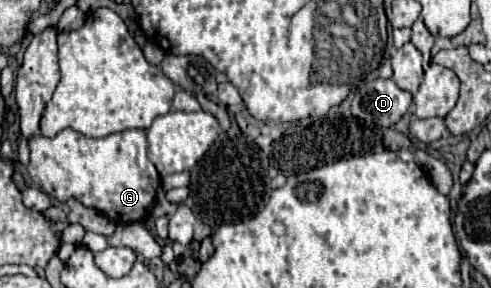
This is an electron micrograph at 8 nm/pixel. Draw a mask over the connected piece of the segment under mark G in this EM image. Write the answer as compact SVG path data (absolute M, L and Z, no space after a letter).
M65 128L53 140L33 136L29 148L29 176L33 184L59 202L73 196L87 208L103 212L115 224L141 222L155 202L159 174L147 156L145 130L123 130L95 140Z

